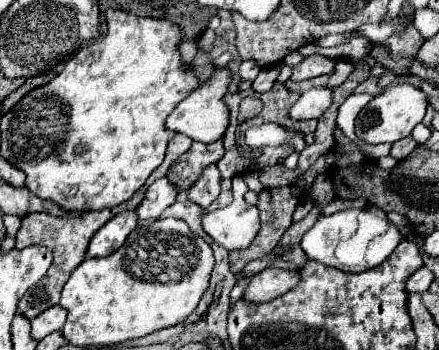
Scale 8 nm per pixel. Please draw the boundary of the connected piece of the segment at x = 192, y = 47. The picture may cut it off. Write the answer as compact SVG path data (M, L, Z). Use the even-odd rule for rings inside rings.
M183 42L181 46L179 46L179 52L181 52L181 60L189 66L191 62L193 62L193 58L195 58L195 54L197 54L197 44L195 42Z

